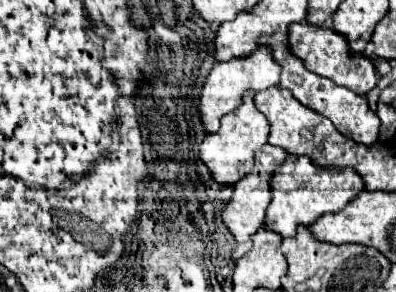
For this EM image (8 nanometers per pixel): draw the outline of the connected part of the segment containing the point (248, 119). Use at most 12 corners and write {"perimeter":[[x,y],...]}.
{"perimeter":[[253,104],[221,118],[199,158],[217,184],[235,184],[267,144],[269,122]]}

